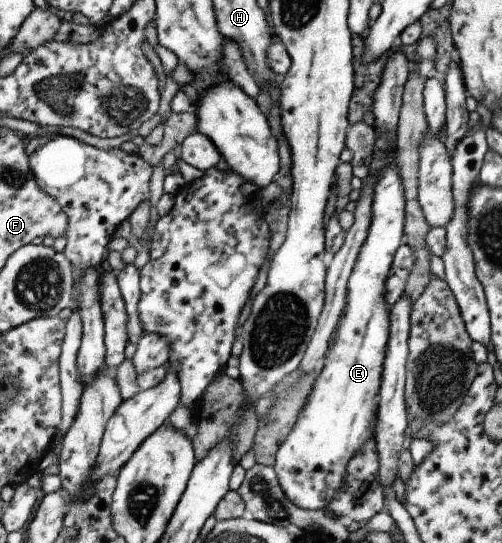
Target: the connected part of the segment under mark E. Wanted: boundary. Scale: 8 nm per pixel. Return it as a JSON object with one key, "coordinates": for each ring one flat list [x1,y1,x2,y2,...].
{"coordinates":[[396,162,383,169,376,187,373,206,373,223,367,241,362,247,358,262,349,280,348,304,338,335,328,354,322,360,319,378,311,398,300,413,299,421,291,436,277,453,276,469,280,484,286,496,303,509,318,510,327,507,343,485,348,461,358,449,376,432,379,421,379,392,383,384,384,363,387,358,388,341,391,338,391,308,387,305,387,278,395,260,397,250,406,244,405,222,407,221,407,202,405,188,401,181,399,166]]}

